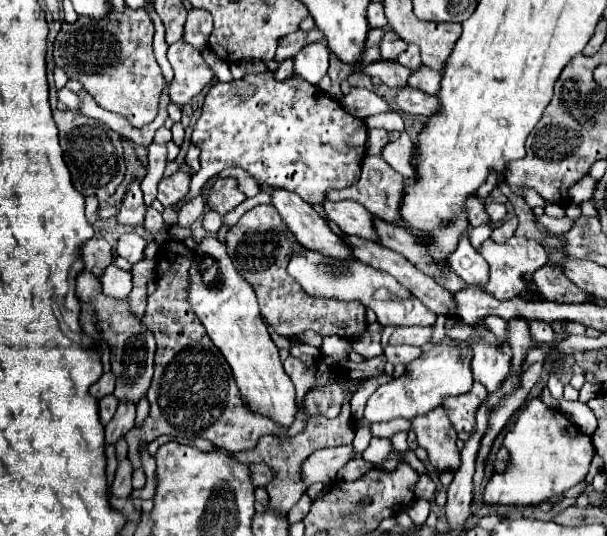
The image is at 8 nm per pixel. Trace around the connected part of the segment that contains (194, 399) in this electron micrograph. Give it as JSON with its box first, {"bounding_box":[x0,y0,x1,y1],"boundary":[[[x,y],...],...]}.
{"bounding_box":[126,259,278,469],"boundary":[[[156,259],[158,261],[158,289],[148,295],[148,305],[142,317],[142,323],[154,331],[154,337],[158,341],[156,357],[154,357],[154,379],[148,391],[150,401],[150,415],[140,427],[134,427],[130,433],[126,433],[128,441],[128,457],[134,463],[134,469],[140,469],[140,445],[152,443],[160,435],[180,437],[180,439],[208,439],[216,447],[222,447],[226,451],[244,451],[252,449],[258,441],[258,437],[270,433],[278,435],[278,427],[270,423],[270,419],[262,419],[262,415],[250,415],[242,407],[242,399],[238,399],[238,387],[234,383],[234,377],[230,375],[230,367],[222,353],[212,345],[210,337],[206,335],[204,325],[192,311],[188,303],[188,279],[190,279],[190,265],[192,259]]]}

